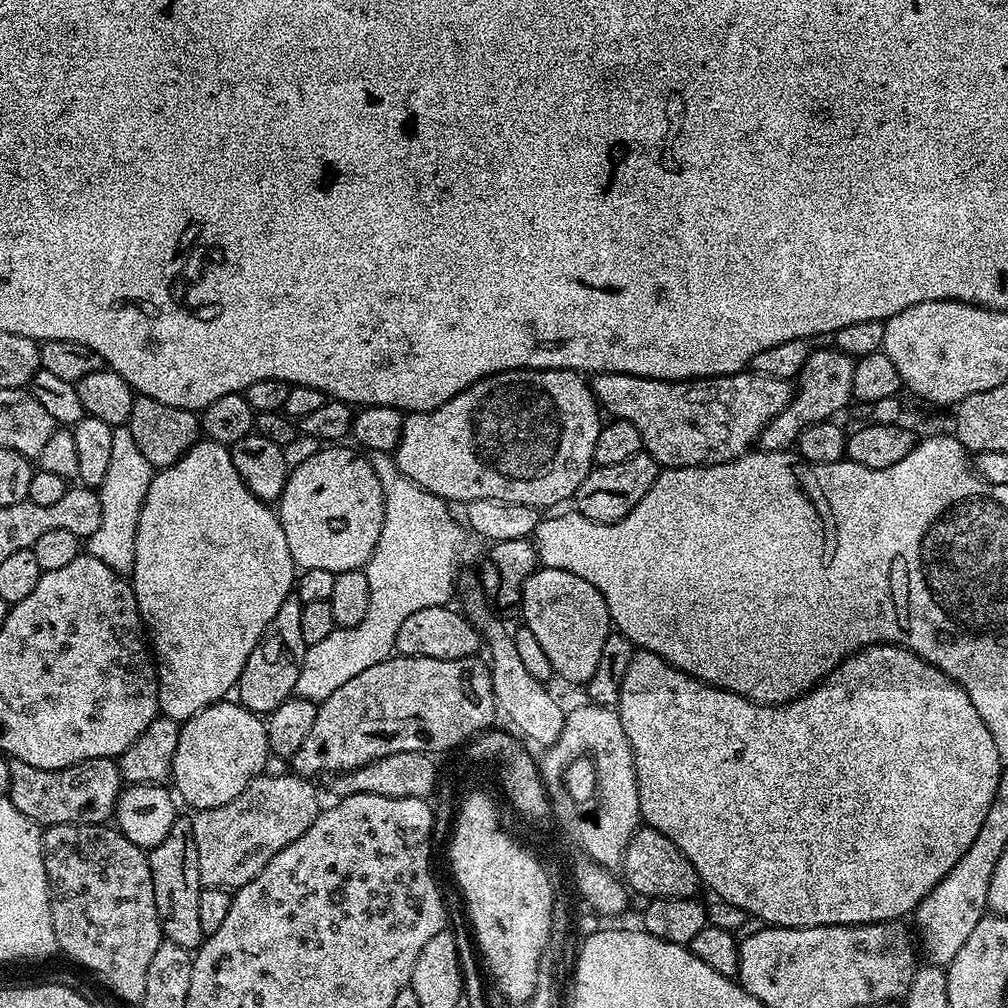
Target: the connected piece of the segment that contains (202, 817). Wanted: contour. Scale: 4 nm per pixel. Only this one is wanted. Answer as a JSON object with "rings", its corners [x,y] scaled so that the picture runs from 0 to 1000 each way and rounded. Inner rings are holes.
{"rings":[[[259,768],[224,800],[197,803],[189,811],[196,867],[205,881],[233,883],[244,879],[284,839],[304,827],[319,805],[310,778],[293,768]]]}

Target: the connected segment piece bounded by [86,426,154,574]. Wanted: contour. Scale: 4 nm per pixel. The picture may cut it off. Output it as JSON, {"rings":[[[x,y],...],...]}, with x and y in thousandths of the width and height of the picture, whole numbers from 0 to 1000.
{"rings":[[[126,423],[112,424],[111,430],[113,439],[109,449],[109,466],[105,466],[105,474],[101,474],[97,481],[101,498],[101,522],[86,533],[85,548],[86,551],[105,558],[114,567],[127,569],[130,568],[133,558],[139,504],[149,486],[153,465],[149,458],[145,458],[141,446],[137,446],[137,438],[133,438],[133,431],[129,431]]]}

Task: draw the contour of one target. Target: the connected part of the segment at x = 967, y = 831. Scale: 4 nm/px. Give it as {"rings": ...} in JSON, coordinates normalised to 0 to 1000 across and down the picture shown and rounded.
{"rings":[[[874,638],[872,641],[842,651],[825,666],[824,671],[811,679],[806,686],[799,688],[791,694],[786,694],[783,698],[775,700],[749,698],[748,695],[741,694],[738,690],[732,690],[727,687],[722,687],[718,683],[708,683],[705,679],[690,675],[688,671],[682,671],[676,663],[670,663],[668,659],[663,659],[657,652],[650,651],[647,647],[635,645],[628,650],[625,661],[621,661],[621,673],[617,675],[613,705],[615,705],[614,725],[621,728],[629,748],[631,775],[633,776],[633,796],[635,797],[635,809],[638,816],[642,820],[653,823],[661,831],[665,831],[665,835],[669,835],[669,839],[673,839],[673,843],[677,843],[677,847],[681,851],[685,851],[688,863],[694,869],[694,876],[699,882],[707,881],[713,892],[732,899],[737,905],[742,906],[743,910],[750,912],[751,909],[752,912],[758,913],[754,915],[771,921],[879,917],[893,915],[904,910],[910,899],[927,883],[927,879],[931,879],[935,875],[935,871],[938,871],[938,867],[942,867],[942,863],[946,863],[946,859],[956,850],[958,843],[962,843],[962,839],[966,839],[966,831],[970,831],[970,823],[974,823],[974,819],[978,815],[978,808],[982,808],[982,796],[986,796],[986,788],[990,784],[990,776],[994,765],[994,757],[990,743],[986,740],[986,733],[983,731],[982,724],[978,722],[978,716],[971,711],[970,704],[966,704],[966,696],[962,696],[958,685],[954,685],[952,680],[945,677],[938,668],[931,665],[925,659],[920,659],[914,651],[909,651],[895,641],[884,641],[879,638]]]}

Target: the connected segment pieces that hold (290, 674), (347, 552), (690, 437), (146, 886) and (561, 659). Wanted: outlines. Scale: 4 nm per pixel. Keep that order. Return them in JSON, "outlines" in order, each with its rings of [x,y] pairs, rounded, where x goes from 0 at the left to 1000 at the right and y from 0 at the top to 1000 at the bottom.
{"outlines":[[[[293,593],[282,597],[276,609],[268,613],[268,621],[264,621],[256,641],[250,643],[248,653],[242,657],[236,680],[236,697],[239,702],[245,702],[246,705],[255,708],[269,708],[294,687],[296,669],[304,646],[300,633],[299,602],[298,596]]],[[[321,442],[318,448],[311,447],[300,462],[289,465],[282,489],[276,497],[278,521],[288,542],[290,558],[295,564],[327,565],[334,569],[360,564],[371,550],[381,517],[381,483],[374,461],[364,456],[352,443]]],[[[739,367],[724,373],[695,373],[686,377],[650,377],[621,369],[592,369],[585,384],[591,400],[604,414],[625,419],[633,427],[638,447],[651,455],[656,465],[693,464],[731,456],[749,441],[754,429],[785,397],[787,382],[755,369]]],[[[49,817],[44,826],[44,858],[48,872],[48,886],[52,896],[52,918],[59,943],[64,944],[71,952],[76,952],[87,964],[92,964],[113,987],[127,996],[138,997],[145,986],[145,962],[149,962],[149,953],[153,950],[153,942],[161,936],[159,908],[153,895],[153,875],[149,867],[149,859],[144,842],[139,841],[129,831],[125,831],[114,820],[103,817]]],[[[536,562],[520,576],[515,595],[520,602],[519,618],[541,645],[549,668],[567,679],[582,680],[605,629],[603,602],[597,589],[573,569]]]]}

